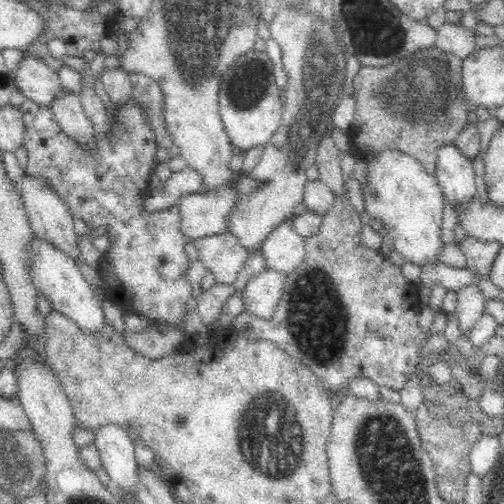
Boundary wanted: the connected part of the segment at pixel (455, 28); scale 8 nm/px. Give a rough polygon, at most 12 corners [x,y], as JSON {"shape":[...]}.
{"shape":[[461,24],[436,30],[435,48],[463,60],[476,49]]}

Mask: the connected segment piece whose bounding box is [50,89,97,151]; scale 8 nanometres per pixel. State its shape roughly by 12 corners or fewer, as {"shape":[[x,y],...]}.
{"shape":[[62,89],[51,122],[95,151],[97,135],[78,95]]}

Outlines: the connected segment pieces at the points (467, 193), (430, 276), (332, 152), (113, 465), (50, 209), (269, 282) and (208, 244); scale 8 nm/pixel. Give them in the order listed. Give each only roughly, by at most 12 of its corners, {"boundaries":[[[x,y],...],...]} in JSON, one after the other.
{"boundaries":[[[454,143],[434,175],[448,204],[477,196],[472,162]],[[424,264],[420,284],[442,285],[458,292],[478,284],[473,271],[450,265]],[[328,133],[315,162],[319,180],[335,196],[345,192],[340,151]],[[100,426],[94,447],[108,476],[136,497],[138,462],[128,431]],[[44,178],[19,188],[33,234],[82,260],[73,215]],[[270,269],[240,292],[244,312],[270,320],[286,277]],[[226,232],[196,239],[205,270],[232,285],[247,255]]]}

